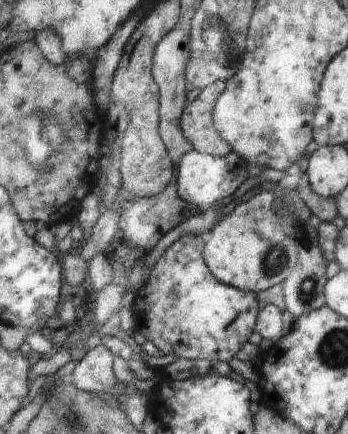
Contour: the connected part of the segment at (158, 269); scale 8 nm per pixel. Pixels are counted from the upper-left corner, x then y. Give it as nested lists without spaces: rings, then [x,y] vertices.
[[[182,236],[168,248],[150,268],[150,276],[137,291],[133,312],[136,330],[142,333],[146,340],[154,342],[160,355],[174,353],[184,359],[206,359],[212,361],[230,361],[248,341],[256,325],[258,304],[254,293],[242,291],[237,287],[218,281],[208,269],[204,259],[205,237]]]

